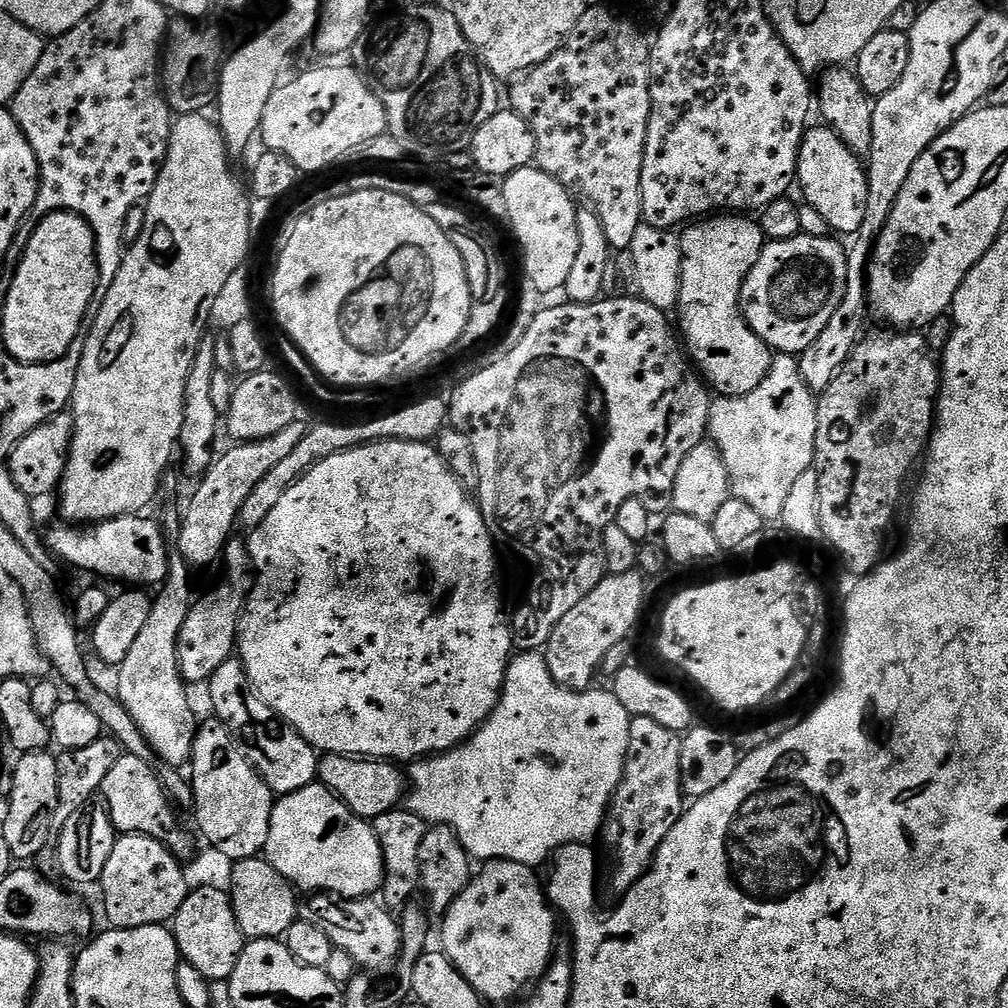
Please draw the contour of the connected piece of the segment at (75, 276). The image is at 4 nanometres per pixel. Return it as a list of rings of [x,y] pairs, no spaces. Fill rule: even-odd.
[[[52,212],[33,227],[25,254],[11,276],[2,312],[4,350],[17,363],[44,364],[59,360],[75,345],[75,338],[96,295],[99,260],[92,228],[72,212]]]

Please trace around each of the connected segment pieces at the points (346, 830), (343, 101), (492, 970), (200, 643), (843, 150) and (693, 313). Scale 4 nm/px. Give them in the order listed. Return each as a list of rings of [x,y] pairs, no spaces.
[[[313,782],[310,786],[306,786],[297,792],[292,792],[288,796],[281,796],[273,803],[272,817],[270,818],[270,834],[266,838],[266,846],[264,847],[263,855],[266,857],[268,863],[274,866],[274,870],[278,870],[278,874],[285,876],[289,884],[301,893],[331,894],[337,898],[358,900],[379,893],[384,886],[384,859],[382,858],[382,846],[378,842],[376,832],[372,828],[371,823],[360,816],[356,816],[331,790],[328,789],[328,787],[326,787],[325,784],[319,782]]]
[[[312,68],[289,84],[277,86],[262,113],[258,136],[264,139],[263,147],[290,158],[301,173],[308,174],[343,161],[354,146],[385,135],[386,110],[367,79],[356,72],[352,68]]]
[[[494,860],[485,863],[481,868],[484,869],[481,872],[479,869],[478,874],[473,875],[466,890],[462,890],[462,894],[442,917],[444,923],[442,951],[452,960],[453,966],[464,976],[479,997],[485,1001],[512,999],[515,1001],[521,995],[519,992],[524,987],[527,989],[535,985],[552,963],[552,957],[558,948],[556,945],[558,916],[548,903],[541,877],[539,880],[529,865],[509,860]]]
[[[233,538],[228,541],[224,548],[222,564],[228,567],[228,573],[224,576],[224,581],[217,586],[213,592],[208,592],[204,597],[197,599],[192,608],[186,614],[186,622],[182,622],[182,630],[178,634],[178,662],[180,663],[180,673],[184,676],[189,685],[203,685],[211,680],[213,674],[227,660],[233,659],[238,648],[238,637],[240,635],[240,622],[244,614],[244,609],[248,606],[248,596],[252,593],[254,583],[254,561],[252,553],[249,551],[247,543],[243,539]]]
[[[809,127],[804,133],[804,141],[800,143],[800,153],[796,159],[798,188],[800,184],[804,191],[803,203],[818,210],[833,233],[854,234],[862,226],[862,218],[866,218],[868,174],[861,157],[855,156],[831,128],[819,127]]]
[[[716,214],[689,223],[679,237],[682,270],[678,332],[683,347],[713,393],[720,396],[750,394],[766,379],[774,359],[768,344],[750,330],[740,307],[742,286],[766,243],[764,232],[759,223],[747,215]]]

